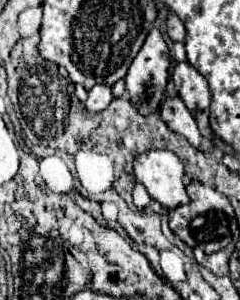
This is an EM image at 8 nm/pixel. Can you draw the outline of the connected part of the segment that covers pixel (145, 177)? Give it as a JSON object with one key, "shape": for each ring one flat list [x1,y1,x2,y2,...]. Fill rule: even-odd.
{"shape":[[152,149,134,159,134,177,146,187,150,197,166,209,190,203,184,189,184,165,168,149]]}

